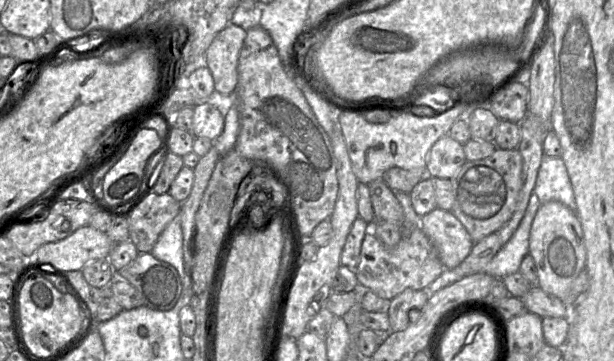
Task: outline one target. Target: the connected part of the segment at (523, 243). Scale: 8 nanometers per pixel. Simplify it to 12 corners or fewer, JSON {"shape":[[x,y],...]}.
{"shape":[[533,193],[512,237],[480,272],[503,279],[529,253],[540,205]]}

